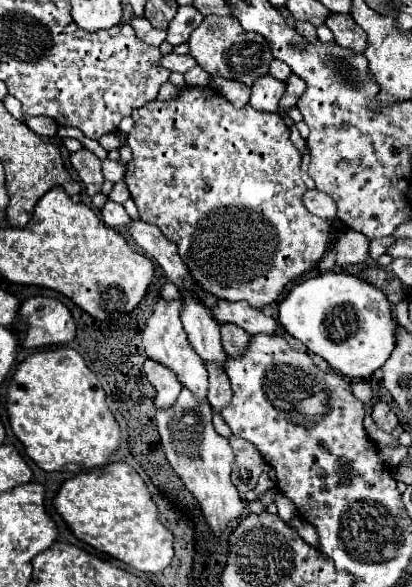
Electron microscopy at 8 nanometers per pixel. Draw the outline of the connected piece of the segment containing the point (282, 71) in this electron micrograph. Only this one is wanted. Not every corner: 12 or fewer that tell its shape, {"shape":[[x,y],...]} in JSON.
{"shape":[[272,59],[270,75],[286,81],[290,67]]}

